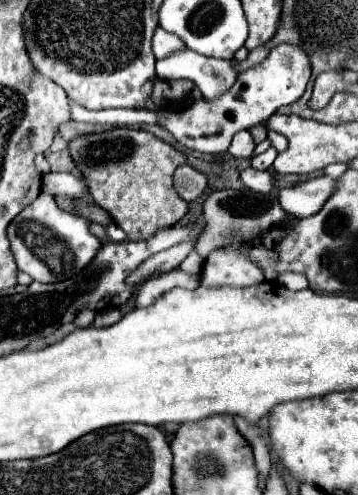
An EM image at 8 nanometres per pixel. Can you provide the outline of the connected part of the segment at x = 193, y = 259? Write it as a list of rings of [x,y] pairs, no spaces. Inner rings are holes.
[[[191,251],[181,263],[181,269],[187,273],[201,273],[201,265],[203,265],[203,257],[197,251]]]

